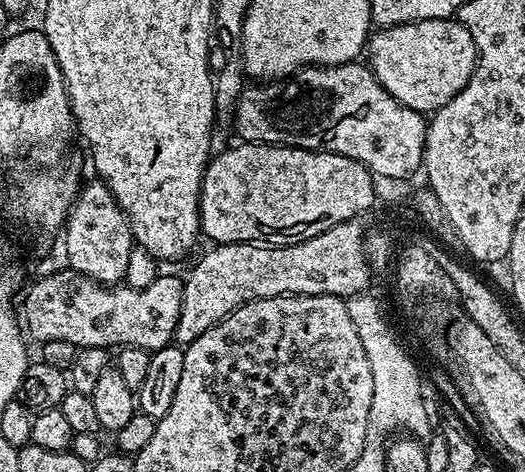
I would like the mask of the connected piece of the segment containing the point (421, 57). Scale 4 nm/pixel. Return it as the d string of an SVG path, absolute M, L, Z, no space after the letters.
M442 17L383 27L372 32L365 46L365 57L368 57L369 68L381 87L385 87L397 103L430 115L445 107L445 103L469 83L479 52L473 43L473 35L469 35L458 19Z

